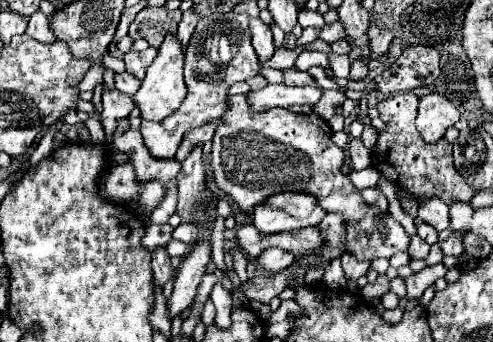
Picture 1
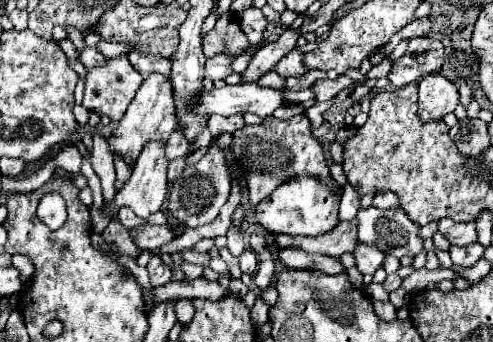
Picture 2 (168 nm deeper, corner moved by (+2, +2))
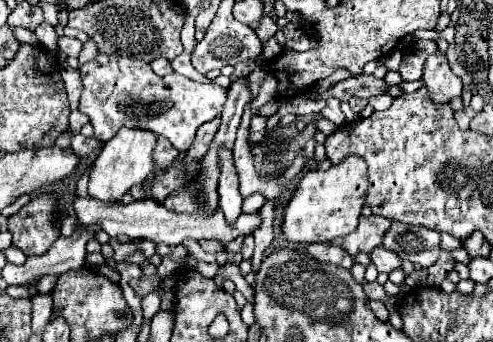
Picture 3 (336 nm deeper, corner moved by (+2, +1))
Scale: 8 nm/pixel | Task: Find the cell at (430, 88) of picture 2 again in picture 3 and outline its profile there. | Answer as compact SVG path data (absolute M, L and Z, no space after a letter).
M442 52L426 58L422 80L434 102L450 102L462 94L462 78L452 72L448 58Z

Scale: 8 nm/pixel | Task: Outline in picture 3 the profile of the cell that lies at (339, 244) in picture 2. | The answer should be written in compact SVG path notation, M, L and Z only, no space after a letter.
M362 216L354 234L336 238L334 244L346 248L348 254L352 254L352 256L356 256L358 252L370 254L370 250L374 250L376 246L382 246L382 240L384 240L388 228L390 228L390 220L386 220L382 216L370 216L370 218Z

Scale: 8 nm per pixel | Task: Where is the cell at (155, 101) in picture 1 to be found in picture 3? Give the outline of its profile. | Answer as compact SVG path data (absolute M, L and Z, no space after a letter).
M122 128L114 134L114 138L110 138L110 142L104 144L102 152L92 160L92 168L90 168L90 182L88 182L88 194L96 200L104 200L104 202L118 202L122 200L122 196L134 186L134 184L142 184L152 168L152 150L156 144L156 134L148 132L148 130L128 130Z

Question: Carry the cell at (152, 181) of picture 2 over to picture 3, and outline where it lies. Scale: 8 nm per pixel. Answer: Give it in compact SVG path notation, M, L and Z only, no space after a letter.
M82 226L70 238L60 236L46 254L30 256L22 266L6 264L2 270L2 278L8 284L26 284L36 276L80 270L86 258L86 242L94 238L94 232L98 230L98 226Z

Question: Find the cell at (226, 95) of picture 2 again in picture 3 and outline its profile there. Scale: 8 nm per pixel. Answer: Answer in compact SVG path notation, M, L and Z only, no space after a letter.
M98 54L78 70L84 86L78 110L90 118L100 142L108 142L122 126L126 126L166 136L176 150L186 152L194 142L198 126L214 120L226 102L226 88L222 86L194 82L180 74L156 76L146 62L132 58Z

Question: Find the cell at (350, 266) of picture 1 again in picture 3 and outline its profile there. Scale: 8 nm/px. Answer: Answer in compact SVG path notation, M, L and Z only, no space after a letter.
M382 246L374 248L370 258L372 258L372 264L378 268L378 272L392 272L396 268L402 268L402 260L398 258L398 254L394 254Z

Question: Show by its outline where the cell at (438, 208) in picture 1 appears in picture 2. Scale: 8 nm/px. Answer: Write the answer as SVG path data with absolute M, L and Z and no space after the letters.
M442 217L438 221L438 231L452 243L452 245L470 245L476 241L476 227L474 223L456 223L450 217Z

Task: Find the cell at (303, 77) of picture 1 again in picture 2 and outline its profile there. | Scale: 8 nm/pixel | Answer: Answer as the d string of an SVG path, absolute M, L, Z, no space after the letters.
M340 75L338 79L318 79L318 81L314 81L312 83L312 91L314 91L314 95L316 95L316 101L328 101L328 99L332 99L334 95L338 95L344 87L348 87L352 83L352 79L350 77L346 77L346 75Z

